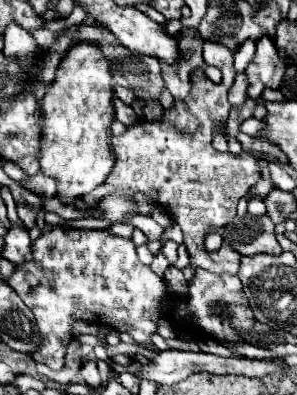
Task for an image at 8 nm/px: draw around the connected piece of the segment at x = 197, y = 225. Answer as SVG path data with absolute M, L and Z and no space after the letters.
M205 41L203 45L203 59L207 65L218 67L222 74L222 84L210 82L202 70L192 72L192 94L186 100L174 100L174 108L166 110L164 116L158 122L144 122L140 120L136 126L128 128L126 134L114 136L112 138L112 148L116 154L116 164L110 176L100 184L94 192L90 192L84 200L88 206L94 206L102 196L108 196L116 190L134 190L134 192L144 192L150 196L156 204L162 204L174 220L178 220L182 232L184 232L184 246L190 252L190 262L196 268L210 270L212 274L236 274L240 262L228 262L222 260L220 252L208 254L204 250L204 236L208 234L208 226L224 226L232 222L236 216L236 204L238 200L258 182L258 166L256 158L242 158L242 154L234 156L230 152L218 152L212 148L212 138L218 128L222 128L228 120L230 112L230 102L226 98L228 88L234 82L236 72L234 68L233 52L218 41Z

